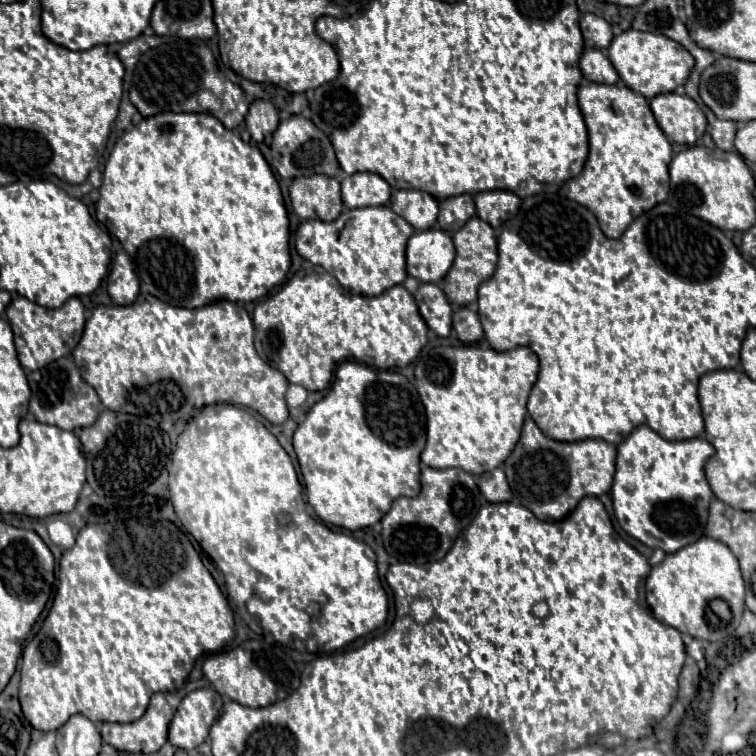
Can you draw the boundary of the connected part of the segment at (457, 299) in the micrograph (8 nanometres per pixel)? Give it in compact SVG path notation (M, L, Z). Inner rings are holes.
M472 217L460 231L452 235L454 245L456 245L456 259L452 269L446 273L442 279L442 291L446 293L448 301L458 307L466 307L478 299L478 287L482 281L490 279L496 271L498 263L498 241L494 229L484 223L480 217Z

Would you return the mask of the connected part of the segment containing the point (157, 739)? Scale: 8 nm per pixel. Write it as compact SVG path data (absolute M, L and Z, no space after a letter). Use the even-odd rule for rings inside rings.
M154 693L146 713L132 723L104 723L100 729L102 741L118 751L156 753L168 741L168 723L172 709L162 693Z

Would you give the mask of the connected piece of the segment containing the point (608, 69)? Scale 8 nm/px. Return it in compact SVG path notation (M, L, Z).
M586 49L580 59L582 75L594 83L614 85L620 77L618 71L612 67L610 59L600 49Z

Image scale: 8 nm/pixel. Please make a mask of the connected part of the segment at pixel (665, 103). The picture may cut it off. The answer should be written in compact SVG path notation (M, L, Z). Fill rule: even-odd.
M662 93L650 99L650 107L666 137L680 145L694 145L706 131L706 117L688 95Z

